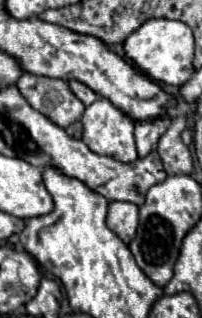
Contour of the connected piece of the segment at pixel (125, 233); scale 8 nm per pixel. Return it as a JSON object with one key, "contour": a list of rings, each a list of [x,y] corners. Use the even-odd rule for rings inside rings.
{"contour":[[[110,202],[106,226],[124,242],[130,244],[136,236],[138,206],[130,202]]]}

